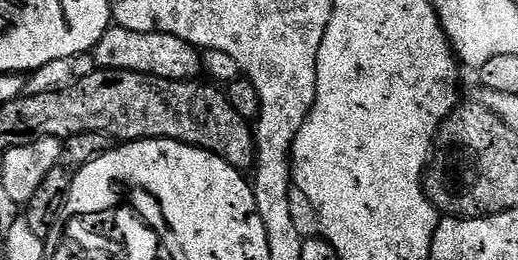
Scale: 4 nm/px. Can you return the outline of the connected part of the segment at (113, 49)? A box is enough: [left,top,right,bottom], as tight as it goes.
[91,24,203,81]

